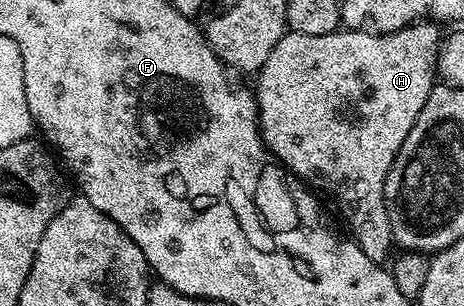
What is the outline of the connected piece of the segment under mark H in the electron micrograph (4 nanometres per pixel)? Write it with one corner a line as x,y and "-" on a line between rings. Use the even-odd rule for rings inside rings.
435,21
411,23
384,35
350,29
324,35
288,30
273,45
269,61
265,61
257,73
259,80
253,83
263,144
295,178
312,188
328,191
339,202
339,211
351,226
350,238
374,263
386,264
393,255
395,238
385,209
385,177
389,177
389,169
401,145
405,145
409,129
413,129
421,109
425,109
425,101
436,82
439,30
440,24

